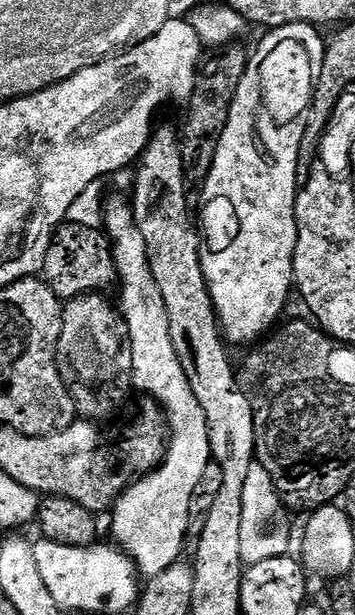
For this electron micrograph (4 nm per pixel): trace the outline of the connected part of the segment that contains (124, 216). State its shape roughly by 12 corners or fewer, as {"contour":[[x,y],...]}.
{"contour":[[131,204],[104,210],[132,383],[162,407],[163,461],[110,510],[137,574],[181,560],[212,461]]}

